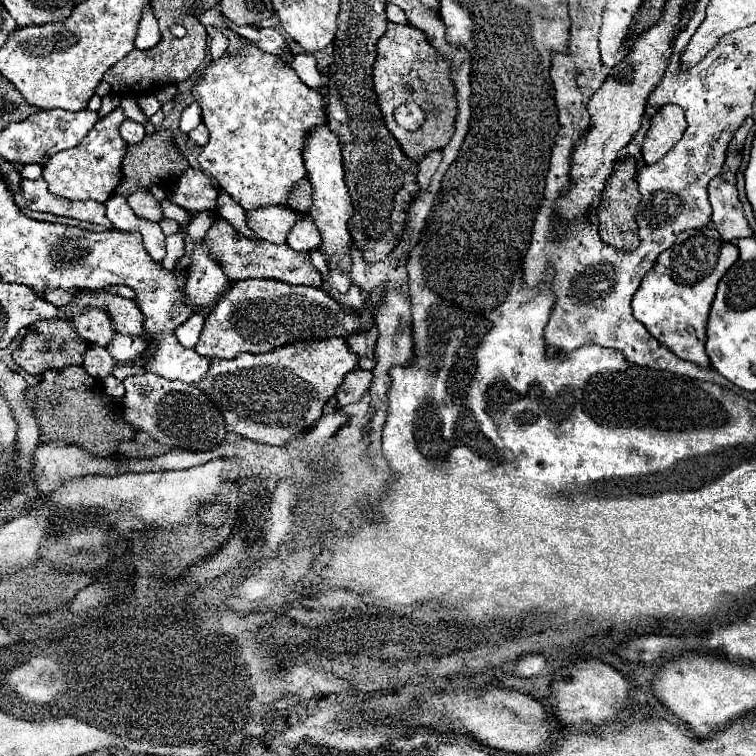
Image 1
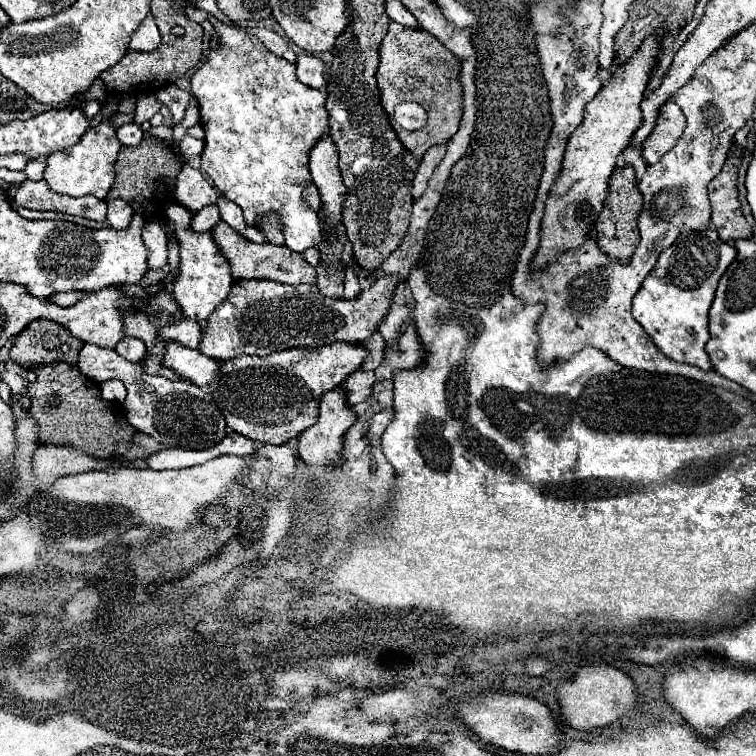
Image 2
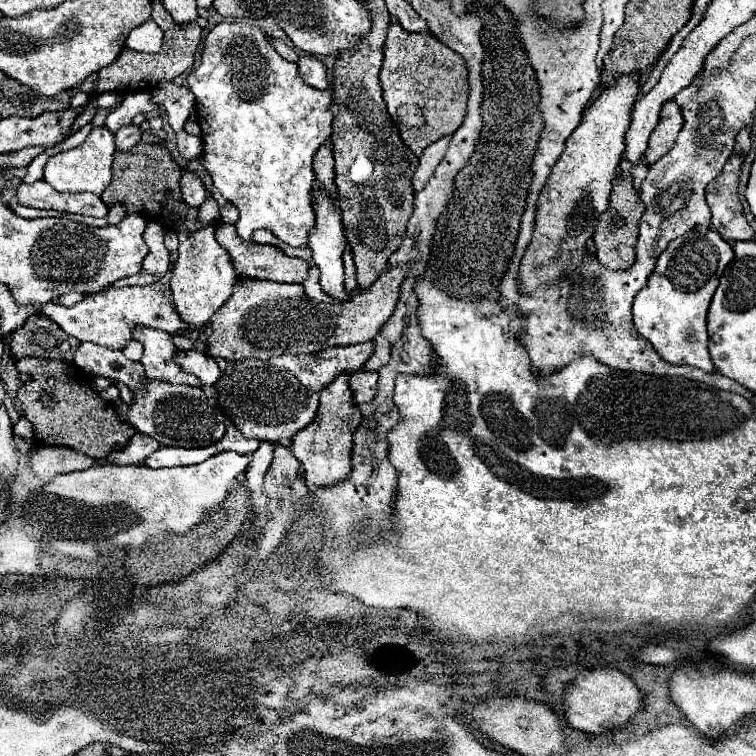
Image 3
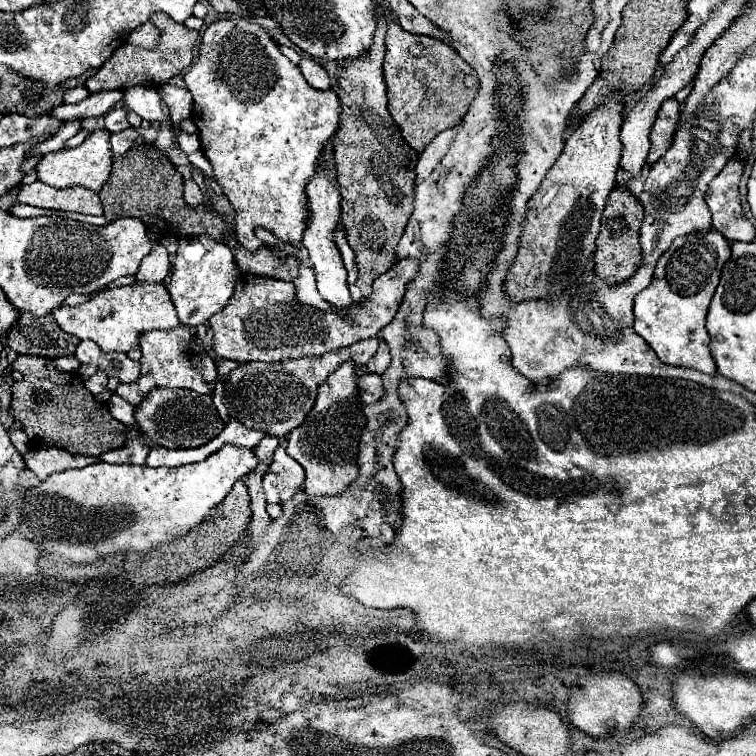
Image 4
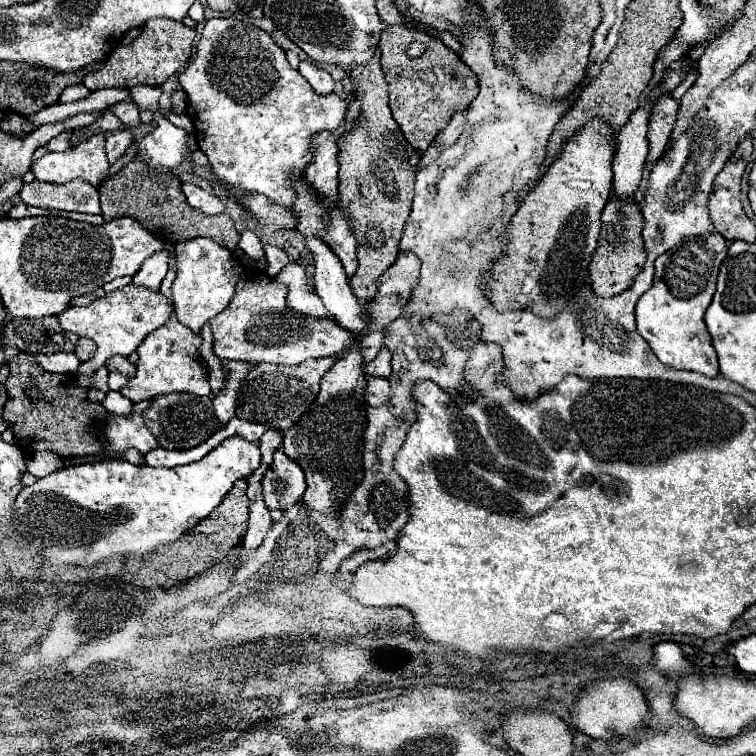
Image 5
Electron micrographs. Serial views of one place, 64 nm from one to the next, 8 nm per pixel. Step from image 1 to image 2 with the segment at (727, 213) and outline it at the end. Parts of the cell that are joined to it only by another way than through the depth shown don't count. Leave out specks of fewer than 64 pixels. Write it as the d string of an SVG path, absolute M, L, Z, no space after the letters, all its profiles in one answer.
M736 152L730 154L722 172L708 184L708 196L712 204L712 224L716 226L718 236L724 242L734 242L738 238L752 236L752 228L742 214L736 190L740 162L742 160Z

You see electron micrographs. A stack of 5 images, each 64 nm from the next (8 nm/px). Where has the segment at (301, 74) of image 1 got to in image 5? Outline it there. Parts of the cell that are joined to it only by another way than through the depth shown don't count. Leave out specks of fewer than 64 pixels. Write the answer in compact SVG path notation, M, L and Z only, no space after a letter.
M310 60L300 62L298 72L306 78L306 82L308 82L318 94L326 96L326 94L332 94L332 92L334 92L334 80L332 80L332 76L330 76L326 70L320 70L318 66L314 66Z

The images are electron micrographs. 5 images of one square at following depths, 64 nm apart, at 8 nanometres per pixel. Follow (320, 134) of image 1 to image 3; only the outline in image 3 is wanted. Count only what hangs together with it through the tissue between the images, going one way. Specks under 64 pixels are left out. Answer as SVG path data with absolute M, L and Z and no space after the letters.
M324 144L318 154L314 156L314 172L316 172L316 180L322 182L326 186L326 190L336 190L334 184L334 156L328 144Z

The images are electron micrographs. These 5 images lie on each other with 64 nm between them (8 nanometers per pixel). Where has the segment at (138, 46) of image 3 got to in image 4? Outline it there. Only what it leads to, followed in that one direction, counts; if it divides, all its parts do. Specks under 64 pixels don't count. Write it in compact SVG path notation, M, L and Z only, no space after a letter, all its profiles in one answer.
M146 22L142 26L138 26L138 30L134 30L128 38L130 44L136 44L136 46L142 46L142 48L154 48L156 42L158 42L158 30Z

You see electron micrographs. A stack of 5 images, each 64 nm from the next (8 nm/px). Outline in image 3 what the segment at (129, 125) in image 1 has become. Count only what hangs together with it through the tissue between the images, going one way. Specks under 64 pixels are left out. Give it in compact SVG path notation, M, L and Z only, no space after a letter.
M134 124L122 128L116 132L116 150L130 150L132 146L136 146L140 142L142 130L136 128Z

